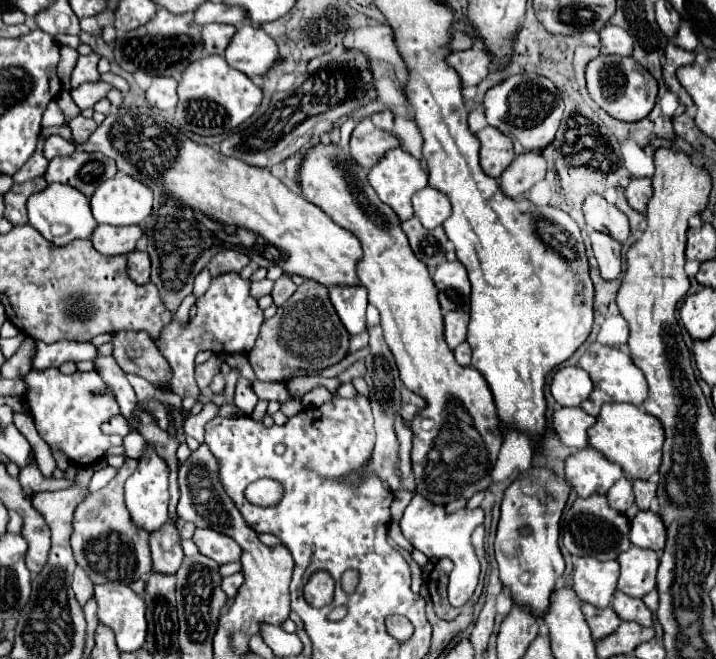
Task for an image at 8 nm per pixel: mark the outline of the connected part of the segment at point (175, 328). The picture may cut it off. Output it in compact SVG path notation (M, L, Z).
M220 274L220 278L212 278L210 288L196 300L196 316L190 316L186 324L180 324L178 320L172 320L162 332L158 342L160 354L168 360L172 368L172 378L166 382L166 390L172 394L178 394L180 398L192 396L198 398L198 384L194 380L194 356L202 350L210 350L214 354L248 354L256 342L260 324L264 322L264 310L258 306L258 300L250 292L250 280L244 280L240 274Z

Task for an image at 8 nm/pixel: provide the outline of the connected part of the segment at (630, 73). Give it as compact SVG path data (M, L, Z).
M598 56L586 66L586 82L592 100L606 110L612 118L624 122L638 122L646 118L658 98L658 84L650 72L646 72L634 58L622 56Z

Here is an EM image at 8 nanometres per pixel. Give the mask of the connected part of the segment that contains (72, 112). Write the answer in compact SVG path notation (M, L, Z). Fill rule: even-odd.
M61 90L59 96L56 99L58 106L63 111L66 121L68 124L74 117L80 113L80 109L76 106L71 98L70 91Z

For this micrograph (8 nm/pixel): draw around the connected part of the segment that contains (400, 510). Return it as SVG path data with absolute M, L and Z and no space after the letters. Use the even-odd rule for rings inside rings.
M399 490L394 493L394 500L390 507L391 521L401 520L406 507L410 503L413 496L413 492L405 490Z

